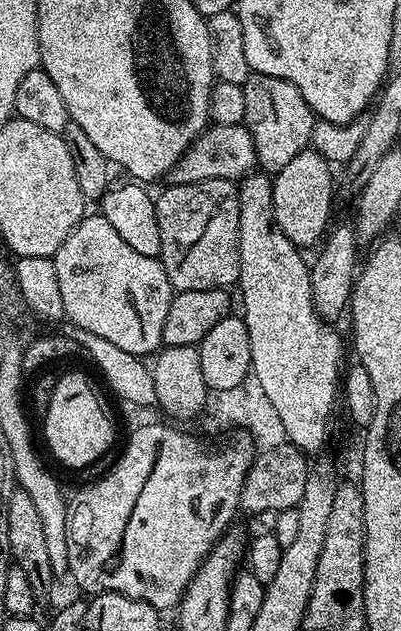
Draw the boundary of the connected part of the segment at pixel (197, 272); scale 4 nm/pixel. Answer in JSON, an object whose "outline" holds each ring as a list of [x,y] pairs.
{"outline":[[[202,179],[202,183],[186,183],[185,185],[168,185],[155,198],[158,215],[158,235],[162,235],[162,247],[158,260],[164,265],[166,275],[170,279],[173,290],[202,291],[203,289],[228,289],[235,286],[240,279],[240,252],[238,251],[238,185],[226,179]]]}

